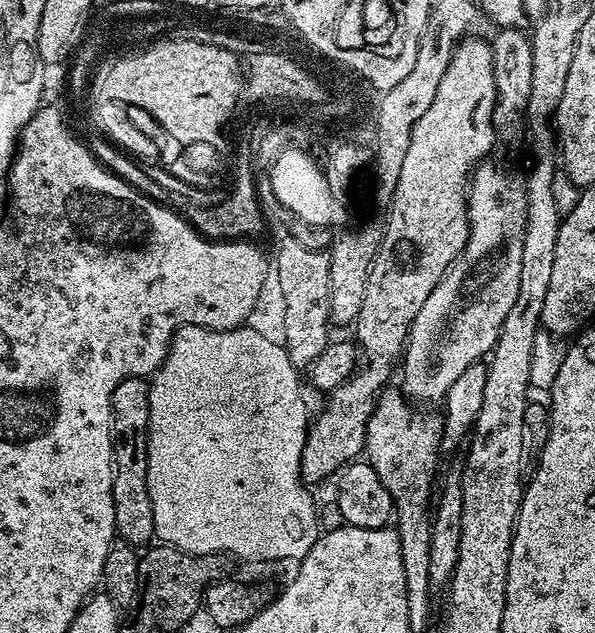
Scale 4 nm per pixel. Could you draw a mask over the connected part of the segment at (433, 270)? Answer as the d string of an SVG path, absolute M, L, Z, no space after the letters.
M471 36L465 37L463 41L461 41L459 45L455 47L455 50L452 52L452 58L449 60L448 67L445 69L445 74L441 76L441 82L438 84L438 88L437 88L437 95L434 96L432 105L430 106L430 108L427 109L425 113L423 113L423 115L418 119L418 121L412 125L412 131L410 132L410 148L406 148L406 156L404 157L404 159L402 159L402 172L398 176L398 184L396 185L396 187L394 188L394 192L392 193L392 201L390 205L387 207L387 210L389 209L388 210L388 222L386 221L386 225L384 226L384 238L383 240L380 241L380 247L378 248L378 252L374 256L374 264L370 268L370 276L366 280L366 296L362 296L362 308L358 308L358 316L356 317L356 321L354 323L354 329L356 329L356 336L354 335L354 342L359 349L359 353L362 355L363 364L357 365L356 369L353 371L351 375L349 375L349 377L345 380L344 383L342 383L340 386L335 387L333 388L333 390L331 390L331 392L327 395L327 397L325 397L328 399L325 400L324 407L322 407L320 410L320 415L318 415L317 418L315 415L315 417L311 419L311 422L308 428L308 435L306 436L306 444L302 448L302 464L300 465L300 479L303 480L304 483L307 484L309 487L315 488L315 486L318 485L319 482L326 481L327 478L330 477L332 473L333 473L332 474L332 477L333 477L333 475L335 475L337 472L343 470L344 467L347 466L349 462L359 459L361 455L365 453L366 445L364 446L364 441L367 440L368 434L370 438L370 423L372 422L372 414L376 410L376 404L377 404L378 399L381 397L382 391L385 389L385 387L389 385L389 383L387 384L387 382L388 382L388 377L390 377L392 374L392 365L394 365L395 362L397 365L398 359L401 357L402 351L407 343L408 329L412 327L412 321L414 320L414 316L418 316L418 311L422 309L422 304L426 304L426 296L430 296L430 292L434 292L434 288L438 284L438 280L442 280L442 276L450 268L450 264L452 263L452 261L454 261L454 259L456 259L456 257L460 255L460 253L462 252L462 248L468 242L468 232L469 232L468 200L466 197L466 191L470 185L470 175L474 167L477 164L483 163L485 159L487 159L484 157L486 157L487 154L491 152L492 148L494 150L494 147L497 145L495 130L491 124L491 113L494 112L495 102L496 100L495 100L494 64L492 63L491 45L489 45L487 41L483 42L483 40L480 38L471 38Z

